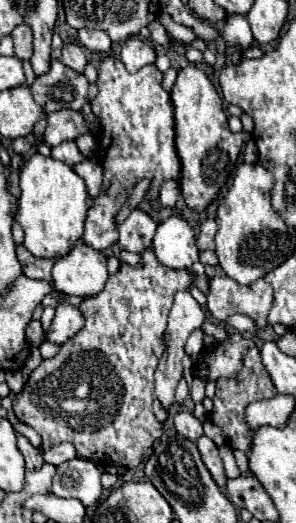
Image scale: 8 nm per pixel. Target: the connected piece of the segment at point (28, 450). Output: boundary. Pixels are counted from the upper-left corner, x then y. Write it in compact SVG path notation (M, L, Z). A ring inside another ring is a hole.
M17 433L17 447L25 457L25 469L27 471L35 471L43 467L43 459L41 459L41 451L37 447L33 447L23 435Z

